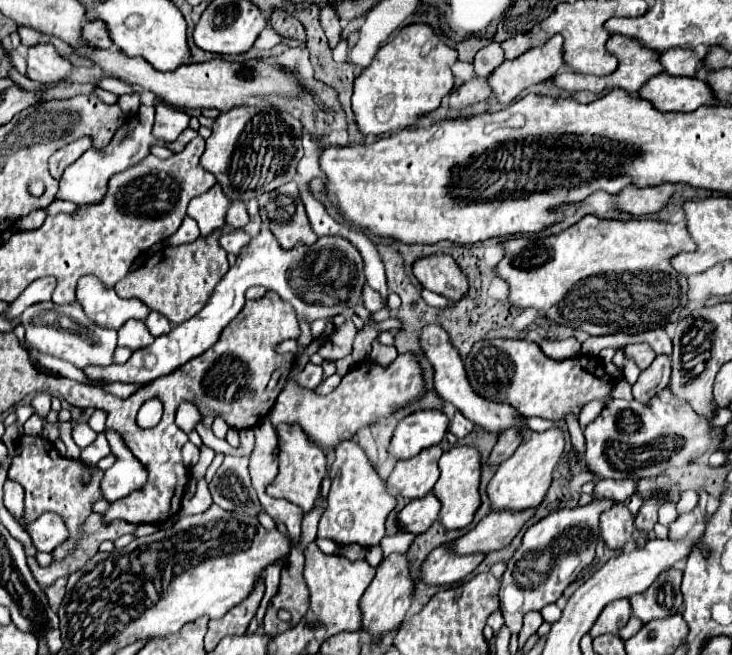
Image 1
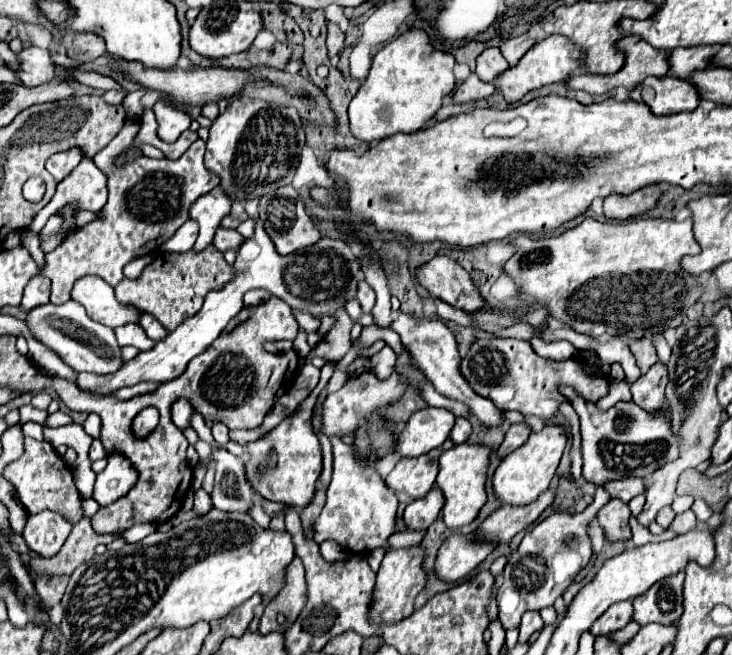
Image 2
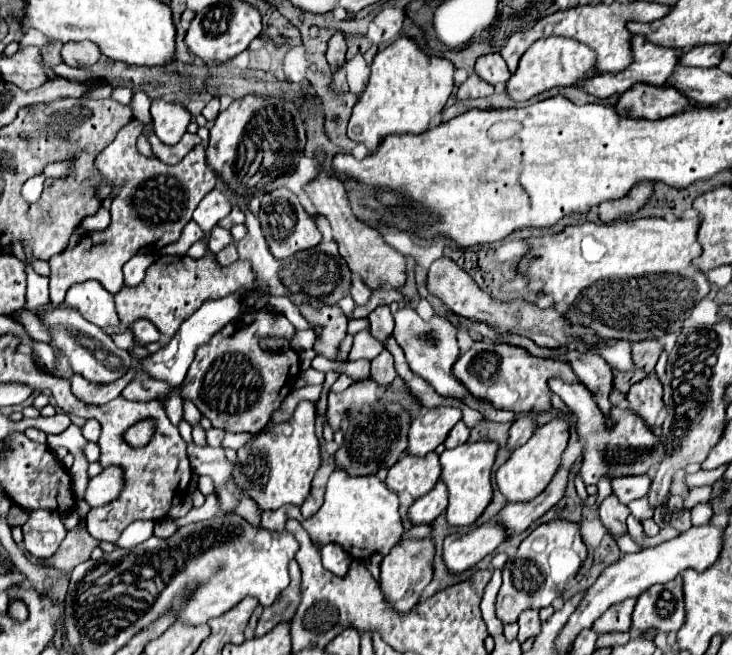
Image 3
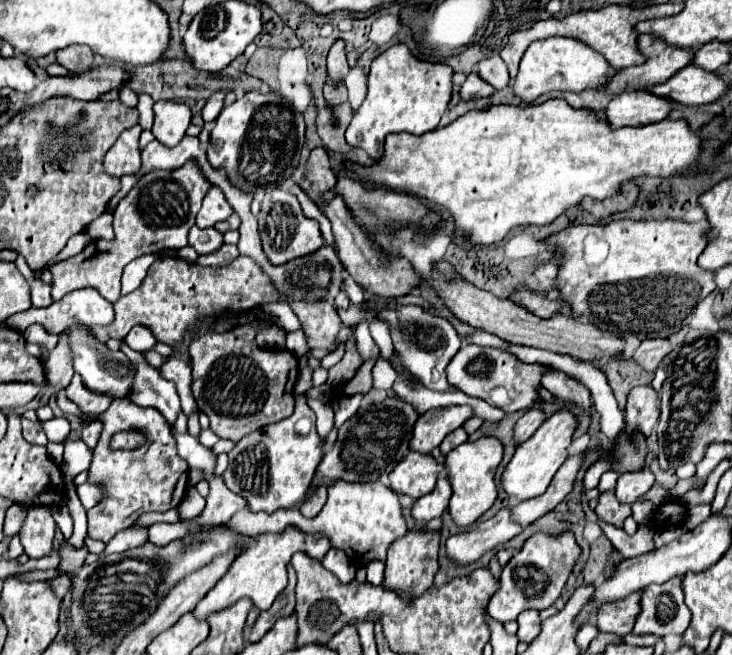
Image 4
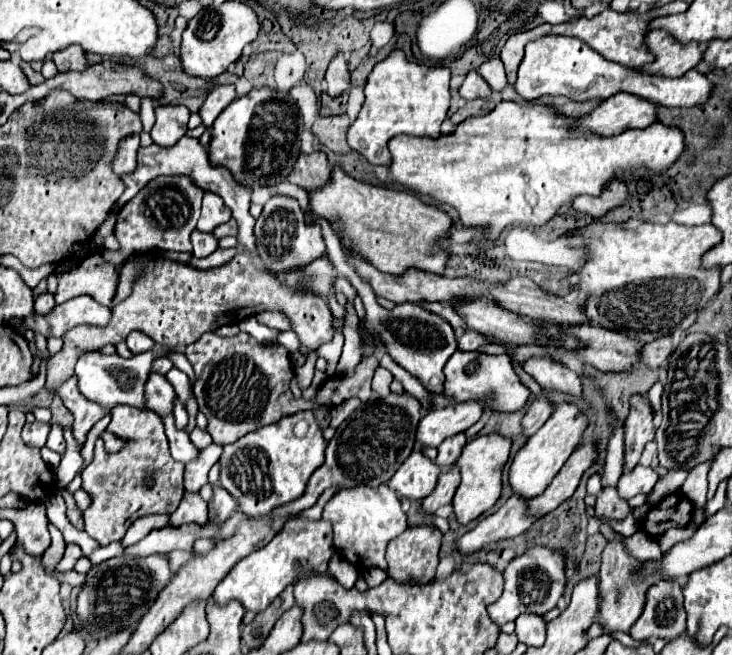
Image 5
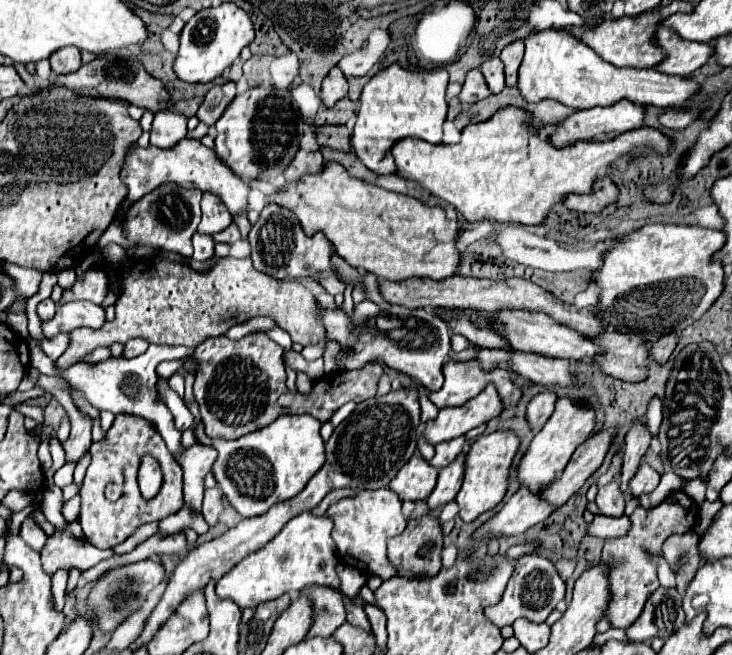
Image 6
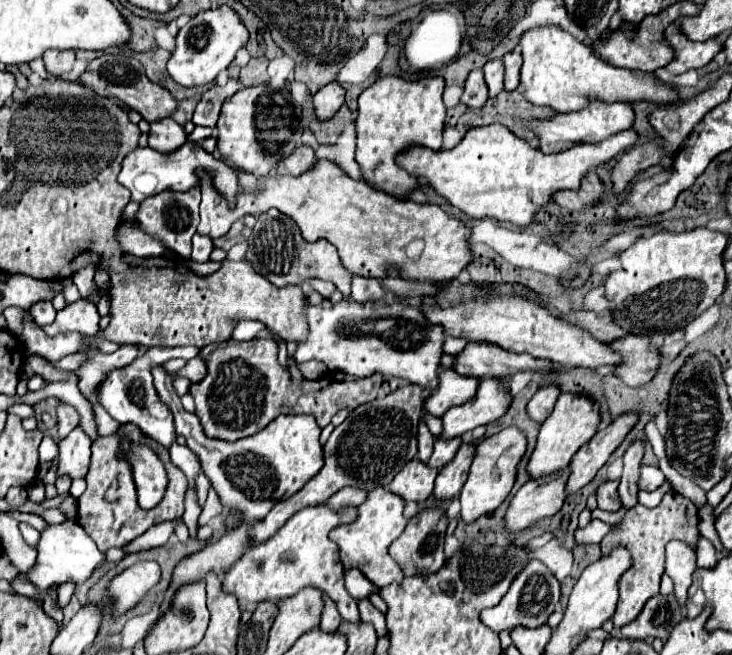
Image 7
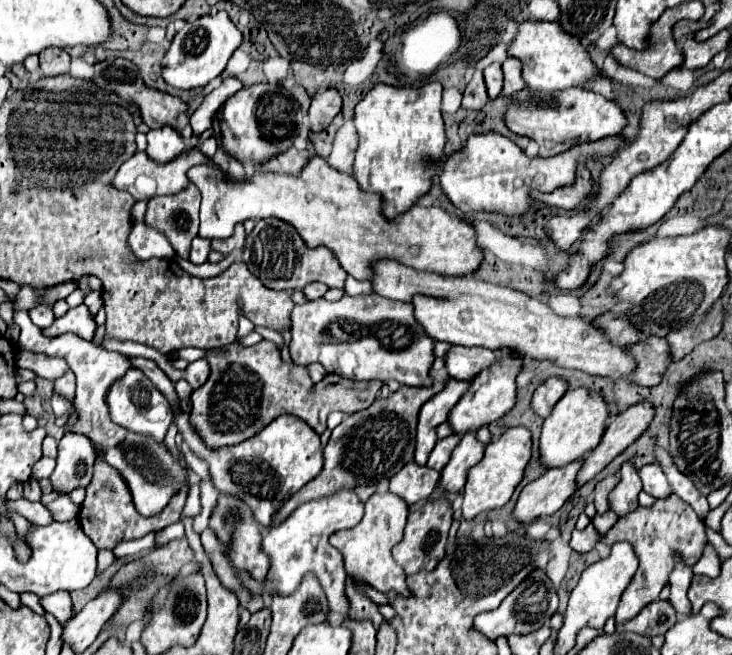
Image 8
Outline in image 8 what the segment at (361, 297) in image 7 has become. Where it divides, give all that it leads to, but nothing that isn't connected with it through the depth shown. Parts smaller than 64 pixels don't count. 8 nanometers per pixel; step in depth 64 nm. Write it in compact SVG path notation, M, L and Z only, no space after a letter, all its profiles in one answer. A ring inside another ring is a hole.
M348 276L345 281L344 292L348 294L348 296L370 294L370 282L368 282L368 280L358 282L358 280L352 276Z

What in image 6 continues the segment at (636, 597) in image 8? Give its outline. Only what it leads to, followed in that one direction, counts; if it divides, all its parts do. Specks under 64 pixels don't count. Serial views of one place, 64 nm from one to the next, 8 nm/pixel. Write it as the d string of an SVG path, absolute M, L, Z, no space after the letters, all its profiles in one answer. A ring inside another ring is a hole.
M676 490L666 496L662 504L656 508L642 508L638 506L632 514L632 528L628 530L628 536L612 538L604 542L602 548L602 560L604 562L616 562L612 568L610 578L610 592L612 600L608 604L606 618L610 620L612 628L628 628L642 612L648 596L660 586L658 584L658 564L650 560L650 556L662 556L662 544L666 538L674 534L686 534L696 524L698 516L698 504L682 490Z

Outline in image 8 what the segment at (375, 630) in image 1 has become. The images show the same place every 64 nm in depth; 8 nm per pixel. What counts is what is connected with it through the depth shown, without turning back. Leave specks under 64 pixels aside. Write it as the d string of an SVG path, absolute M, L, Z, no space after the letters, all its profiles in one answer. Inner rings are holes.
M438 498L422 504L416 512L408 514L408 524L402 542L392 550L394 560L404 568L404 572L416 574L418 570L432 570L444 558L444 546L448 538L448 528L452 524L452 506L446 498Z

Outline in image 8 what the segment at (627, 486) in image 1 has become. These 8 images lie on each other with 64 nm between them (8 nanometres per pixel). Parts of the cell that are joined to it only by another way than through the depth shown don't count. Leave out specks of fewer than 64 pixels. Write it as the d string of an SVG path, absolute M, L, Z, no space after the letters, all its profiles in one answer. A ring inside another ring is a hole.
M648 464L644 468L638 470L640 480L642 480L642 488L644 492L648 492L654 498L668 498L672 494L672 486L662 470L660 464Z

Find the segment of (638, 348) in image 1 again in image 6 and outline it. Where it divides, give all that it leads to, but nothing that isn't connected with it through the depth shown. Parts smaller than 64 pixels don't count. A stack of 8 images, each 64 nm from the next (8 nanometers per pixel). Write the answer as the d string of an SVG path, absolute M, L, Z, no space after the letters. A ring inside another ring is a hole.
M672 332L672 334L666 334L664 338L660 338L654 346L652 346L652 350L650 350L650 358L654 360L654 362L658 362L658 364L664 364L664 362L668 362L668 358L672 356L672 352L674 352L674 348L678 346L678 336Z

